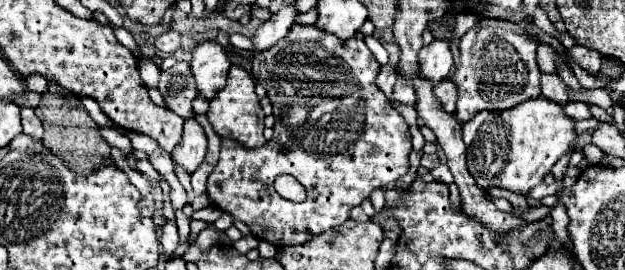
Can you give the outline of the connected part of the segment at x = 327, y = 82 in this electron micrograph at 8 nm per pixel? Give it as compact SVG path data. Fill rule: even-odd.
M293 24L287 32L287 36L283 40L277 42L277 46L269 48L269 52L255 52L253 56L253 68L251 68L251 74L255 76L255 80L259 84L265 86L267 90L267 96L271 98L271 104L273 104L273 116L277 118L275 120L275 126L273 126L273 140L269 140L267 144L263 144L261 148L241 148L241 144L233 144L233 140L221 140L221 156L219 156L219 162L215 166L215 170L209 174L207 178L207 196L209 200L213 202L213 206L217 206L219 210L223 212L229 212L235 220L241 220L245 222L251 232L255 234L261 234L261 238L265 238L265 242L281 248L281 246L295 246L295 244L305 244L307 242L307 236L315 236L315 234L321 234L329 228L335 228L339 224L343 224L349 214L351 214L351 208L353 206L359 206L365 198L369 198L369 194L375 190L375 188L381 188L381 186L387 186L389 182L393 180L399 180L403 174L407 174L409 170L409 154L411 154L411 136L409 136L409 126L405 124L403 116L391 106L391 102L387 100L387 96L381 92L381 88L375 84L375 78L379 74L379 68L381 64L375 60L375 56L371 54L371 50L365 46L363 40L359 38L349 38L349 40L337 40L337 36L329 34L329 32L321 32L321 28L317 28L315 24L307 26L307 24ZM279 174L291 174L295 176L307 190L307 200L303 204L293 204L289 200L283 200L275 188L273 188L273 180L279 176Z

